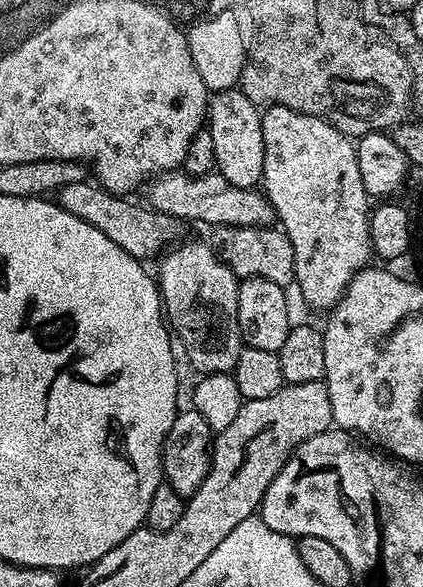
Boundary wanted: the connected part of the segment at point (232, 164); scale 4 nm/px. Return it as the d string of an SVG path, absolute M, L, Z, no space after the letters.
M241 89L216 91L208 99L208 130L215 149L215 168L237 187L257 188L264 173L264 133L259 104L248 101Z

